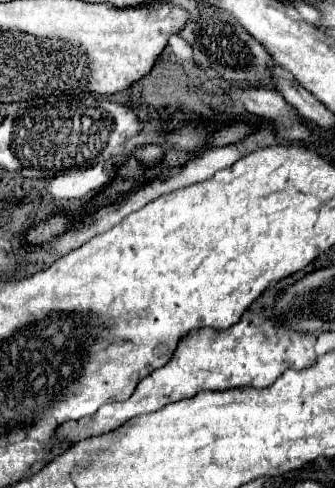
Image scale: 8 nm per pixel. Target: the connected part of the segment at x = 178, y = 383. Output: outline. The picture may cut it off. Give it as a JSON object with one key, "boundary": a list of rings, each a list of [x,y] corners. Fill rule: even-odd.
{"boundary":[[[247,310],[241,316],[241,320],[235,326],[231,326],[229,330],[213,330],[213,328],[193,330],[185,338],[181,338],[181,342],[177,344],[177,350],[173,352],[173,358],[163,368],[155,370],[153,374],[149,374],[147,378],[143,378],[137,384],[131,398],[127,398],[123,402],[111,402],[111,404],[99,408],[97,414],[91,416],[91,418],[83,418],[83,420],[77,420],[77,422],[71,420],[71,422],[61,424],[55,432],[55,440],[59,442],[59,450],[55,450],[55,452],[65,452],[69,446],[73,446],[79,440],[113,432],[115,428],[127,424],[129,420],[133,420],[141,414],[161,410],[163,406],[167,406],[171,402],[193,398],[201,390],[229,390],[229,388],[237,388],[237,386],[255,386],[255,388],[271,386],[287,368],[301,370],[301,368],[307,368],[315,362],[317,354],[313,350],[313,342],[315,342],[315,338],[311,334],[299,334],[299,332],[285,330],[285,328],[281,330],[271,320],[267,320],[263,314],[257,314],[257,312],[251,312],[251,310]]]}

